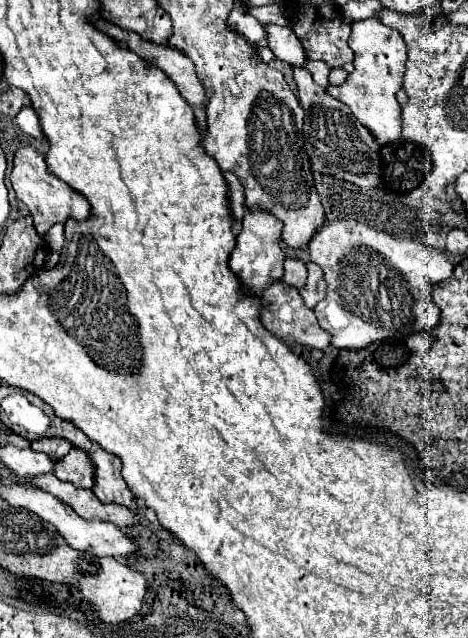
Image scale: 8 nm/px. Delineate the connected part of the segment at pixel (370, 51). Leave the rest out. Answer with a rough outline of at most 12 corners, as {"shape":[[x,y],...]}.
{"shape":[[377,18],[351,24],[355,72],[327,92],[377,144],[403,138],[395,92],[407,46]]}

